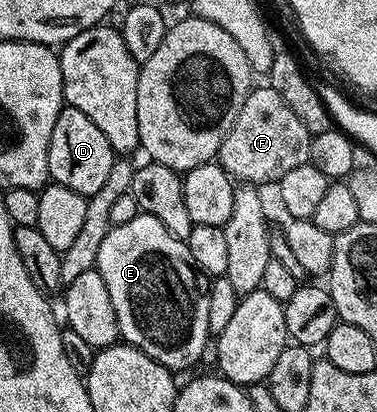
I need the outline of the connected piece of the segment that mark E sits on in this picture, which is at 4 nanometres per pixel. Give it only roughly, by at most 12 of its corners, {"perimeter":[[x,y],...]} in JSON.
{"perimeter":[[139,212],[97,251],[119,335],[172,371],[208,352],[211,281]]}

